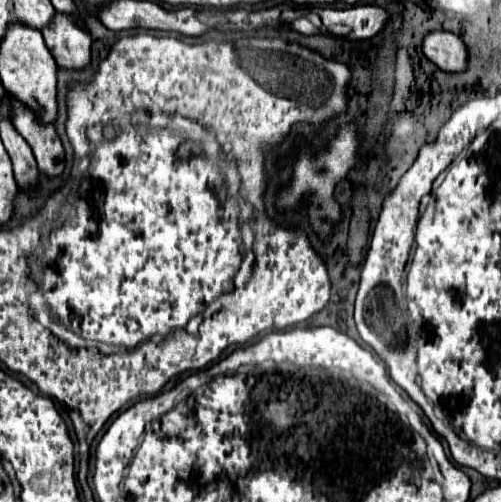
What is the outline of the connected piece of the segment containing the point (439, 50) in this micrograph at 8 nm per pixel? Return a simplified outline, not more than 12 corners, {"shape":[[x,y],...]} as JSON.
{"shape":[[432,30],[422,38],[422,52],[446,72],[466,68],[460,36]]}

